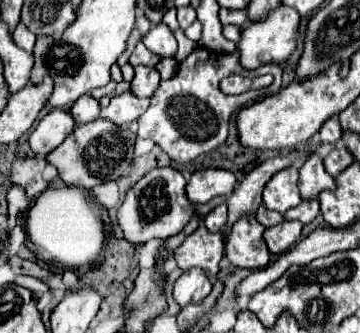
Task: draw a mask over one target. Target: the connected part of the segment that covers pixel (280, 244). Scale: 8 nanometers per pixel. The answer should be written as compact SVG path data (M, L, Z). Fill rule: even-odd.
M285 220L277 226L271 226L265 230L265 242L271 250L271 254L283 254L287 252L301 236L301 228L303 224L297 220Z

